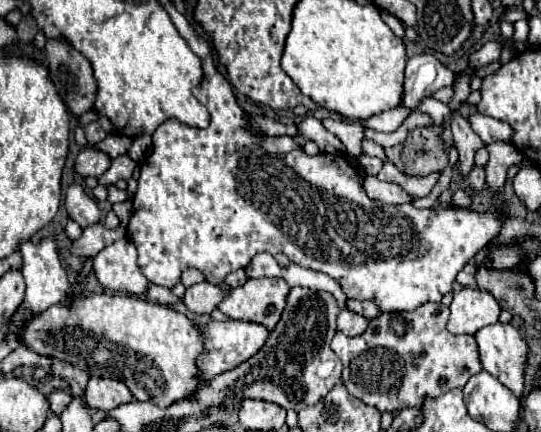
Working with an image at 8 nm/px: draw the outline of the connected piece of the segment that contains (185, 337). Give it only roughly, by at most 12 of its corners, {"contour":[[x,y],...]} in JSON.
{"contour":[[126,294],[52,306],[38,354],[168,408],[202,384],[204,336]]}

